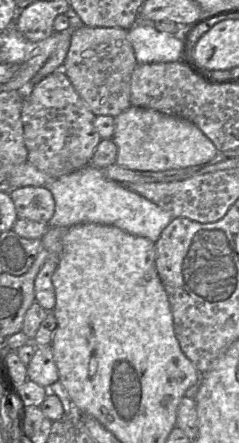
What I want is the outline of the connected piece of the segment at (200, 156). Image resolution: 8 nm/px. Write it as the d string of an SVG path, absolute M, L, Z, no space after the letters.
M130 106L115 117L112 140L118 148L116 164L138 171L165 171L204 164L218 153L213 142L191 121L149 108Z

